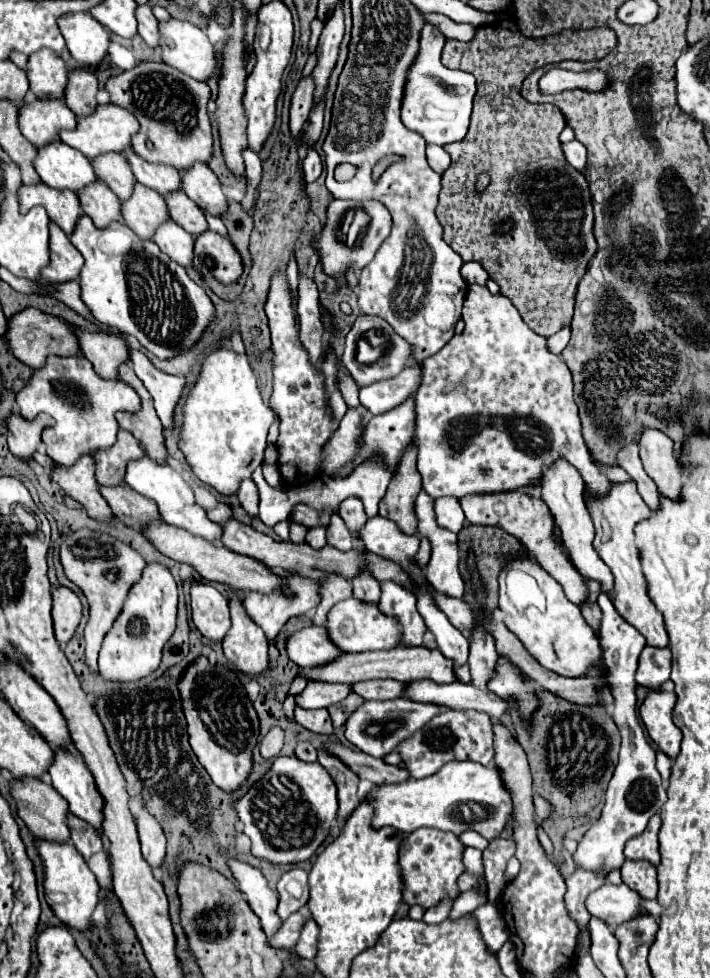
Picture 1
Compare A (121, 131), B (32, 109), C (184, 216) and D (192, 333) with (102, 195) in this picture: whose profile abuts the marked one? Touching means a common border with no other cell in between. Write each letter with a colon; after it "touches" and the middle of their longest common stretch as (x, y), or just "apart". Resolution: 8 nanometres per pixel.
A: apart
B: apart
C: apart
D: touches (95, 225)

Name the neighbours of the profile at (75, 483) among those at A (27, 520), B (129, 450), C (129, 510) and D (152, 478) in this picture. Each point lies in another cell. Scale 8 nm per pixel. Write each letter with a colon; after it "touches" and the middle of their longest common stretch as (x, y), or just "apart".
A: apart
B: touches (95, 469)
C: touches (105, 500)
D: apart

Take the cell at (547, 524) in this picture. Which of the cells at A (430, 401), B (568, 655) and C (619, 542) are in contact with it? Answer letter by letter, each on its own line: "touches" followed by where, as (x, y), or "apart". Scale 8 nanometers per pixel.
A: touches (496, 492)
B: touches (554, 580)
C: apart

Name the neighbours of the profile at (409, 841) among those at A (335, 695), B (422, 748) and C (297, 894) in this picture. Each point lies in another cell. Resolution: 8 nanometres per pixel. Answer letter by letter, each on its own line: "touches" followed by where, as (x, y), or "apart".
A: apart
B: apart
C: apart

